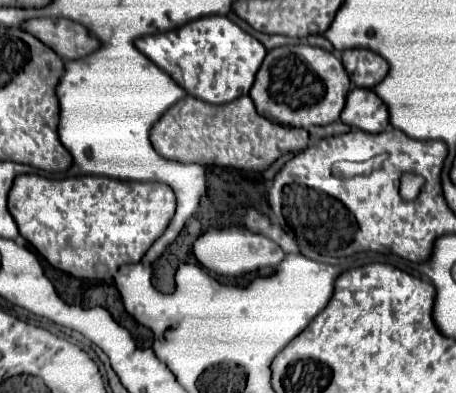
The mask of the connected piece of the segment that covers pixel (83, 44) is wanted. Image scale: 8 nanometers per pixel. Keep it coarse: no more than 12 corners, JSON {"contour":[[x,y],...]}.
{"contour":[[63,17],[27,19],[21,29],[63,59],[99,49],[83,25]]}

